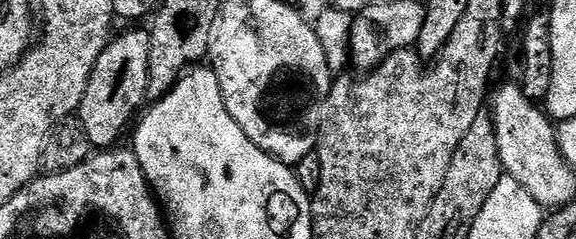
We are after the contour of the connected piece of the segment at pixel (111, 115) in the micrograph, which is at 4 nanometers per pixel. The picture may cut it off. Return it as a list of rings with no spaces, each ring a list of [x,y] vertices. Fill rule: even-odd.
[[[150,30],[127,31],[124,35],[116,34],[101,53],[101,57],[97,57],[97,65],[93,65],[93,73],[85,89],[85,97],[77,112],[78,122],[89,137],[92,148],[111,149],[118,144],[115,142],[122,137],[123,130],[127,126],[128,128],[132,126],[136,118],[135,110],[142,103],[148,102],[147,86],[150,76]]]

